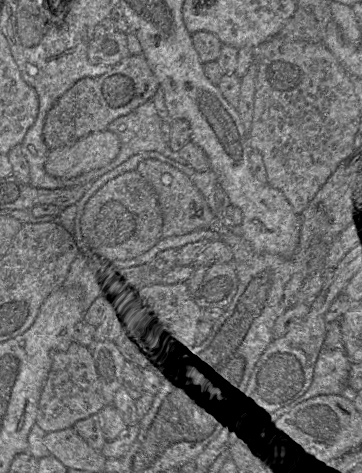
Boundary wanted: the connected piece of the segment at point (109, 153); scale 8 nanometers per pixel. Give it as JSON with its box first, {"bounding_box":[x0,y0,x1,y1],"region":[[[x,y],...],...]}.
{"bounding_box":[45,129,120,178],"region":[[[109,129],[90,133],[71,145],[50,150],[45,171],[57,178],[74,178],[106,166],[120,149],[119,136]]]}

